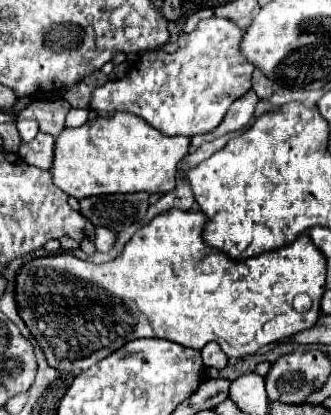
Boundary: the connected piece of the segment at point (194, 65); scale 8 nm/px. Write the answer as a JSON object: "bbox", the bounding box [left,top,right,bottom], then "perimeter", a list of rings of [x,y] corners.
{"bbox":[89,18,255,138],"perimeter":[[[223,18],[201,20],[197,28],[189,34],[189,42],[185,48],[173,54],[145,52],[139,58],[137,66],[133,66],[133,70],[127,76],[123,76],[121,80],[109,80],[105,86],[97,88],[91,96],[89,110],[95,110],[97,116],[103,116],[103,118],[113,116],[117,110],[135,114],[167,136],[183,134],[191,138],[195,134],[211,132],[215,126],[219,126],[219,122],[223,120],[233,100],[237,100],[239,96],[251,90],[251,74],[255,68],[249,62],[245,62],[245,58],[241,58],[241,52],[237,50],[241,34],[243,30],[237,28],[237,24],[231,20],[223,20]]]}

